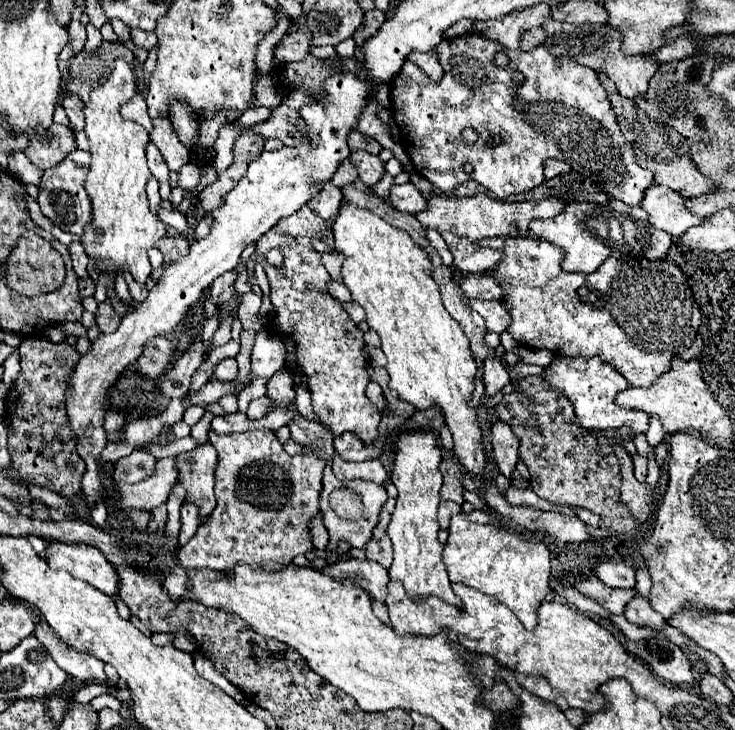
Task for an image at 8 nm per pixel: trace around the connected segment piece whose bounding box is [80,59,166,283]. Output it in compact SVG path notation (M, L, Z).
M118 59L108 81L90 93L90 101L84 107L84 133L92 155L84 187L92 203L92 219L84 227L80 243L90 259L96 257L96 271L102 271L104 267L118 275L128 269L136 283L146 283L152 271L146 251L166 237L166 225L152 215L146 195L146 181L150 179L150 169L146 165L148 131L134 121L122 119L118 111L120 105L134 95L136 77L128 63Z

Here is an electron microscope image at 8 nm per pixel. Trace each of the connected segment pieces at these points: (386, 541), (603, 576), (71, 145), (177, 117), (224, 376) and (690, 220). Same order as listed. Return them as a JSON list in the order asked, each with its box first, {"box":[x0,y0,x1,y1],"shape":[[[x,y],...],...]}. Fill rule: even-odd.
[{"box":[364,511,392,567],"shape":[[[382,511],[378,525],[372,531],[372,539],[364,547],[366,559],[376,561],[376,563],[380,563],[384,567],[390,567],[390,563],[392,563],[392,541],[390,541],[390,537],[386,533],[388,523],[390,523],[390,513]]]},{"box":[596,561,636,589],"shape":[[[604,561],[596,567],[596,577],[606,583],[608,587],[614,587],[614,589],[628,589],[628,587],[634,587],[636,581],[634,581],[634,569],[624,565],[624,563],[610,563],[610,561]]]},{"box":[24,123,76,169],"shape":[[[54,123],[50,129],[44,131],[28,131],[28,137],[30,145],[24,153],[40,169],[58,165],[66,157],[66,153],[76,149],[76,139],[72,129],[58,123]]]},{"box":[168,101,198,149],"shape":[[[174,101],[174,105],[170,105],[168,109],[168,117],[178,133],[178,139],[184,147],[192,149],[198,141],[198,117],[194,115],[194,111],[188,111],[188,105],[182,101]]]},{"box":[214,359,238,381],"shape":[[[222,359],[214,371],[216,379],[220,381],[230,381],[232,377],[236,377],[238,373],[238,367],[236,367],[236,359]]]},{"box":[640,185,702,237],"shape":[[[650,185],[640,207],[648,213],[648,221],[656,229],[668,231],[674,237],[680,237],[688,227],[702,219],[684,207],[684,197],[680,197],[680,193],[674,193],[664,185]]]}]

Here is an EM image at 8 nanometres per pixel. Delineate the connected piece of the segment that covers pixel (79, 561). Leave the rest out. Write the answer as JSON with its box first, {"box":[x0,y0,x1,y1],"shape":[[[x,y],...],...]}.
{"box":[44,539,118,595],"shape":[[[44,539],[46,543],[46,561],[52,569],[64,569],[68,571],[74,579],[80,579],[80,581],[86,581],[90,583],[92,587],[100,589],[102,593],[106,595],[114,595],[116,593],[116,587],[118,587],[118,575],[116,575],[116,569],[108,563],[106,555],[92,547],[92,545],[68,545],[68,543],[58,543],[54,539]]]}

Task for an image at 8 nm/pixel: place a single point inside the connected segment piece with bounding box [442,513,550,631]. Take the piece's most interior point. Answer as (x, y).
(514, 571)

